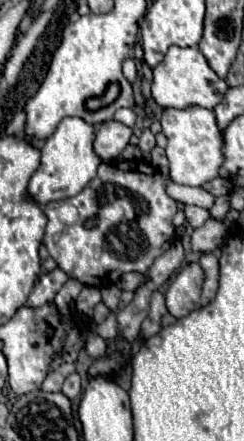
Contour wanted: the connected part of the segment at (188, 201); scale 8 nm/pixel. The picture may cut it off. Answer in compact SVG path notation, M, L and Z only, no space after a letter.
M173 181L167 183L165 191L169 197L173 197L177 203L183 203L183 205L197 205L197 207L209 209L215 201L215 197L201 187L185 187L185 185L177 185Z

